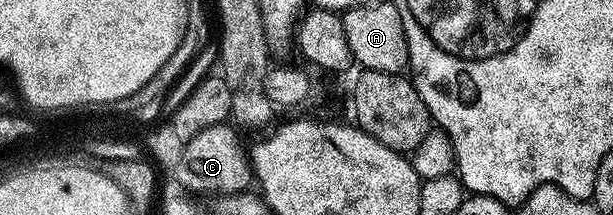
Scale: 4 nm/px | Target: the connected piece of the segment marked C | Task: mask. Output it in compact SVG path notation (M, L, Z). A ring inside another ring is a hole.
M220 122L211 128L203 128L199 136L195 136L191 141L184 143L180 147L180 158L175 165L177 171L177 182L185 190L194 190L197 194L230 194L236 196L246 193L254 181L253 168L250 155L247 153L247 146L241 143L241 138L232 130L232 125Z

